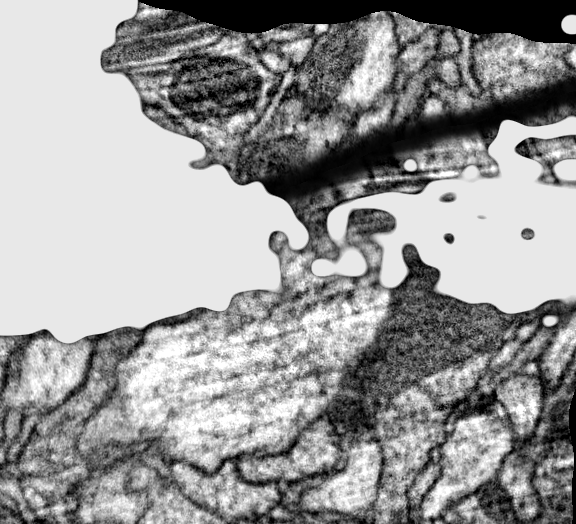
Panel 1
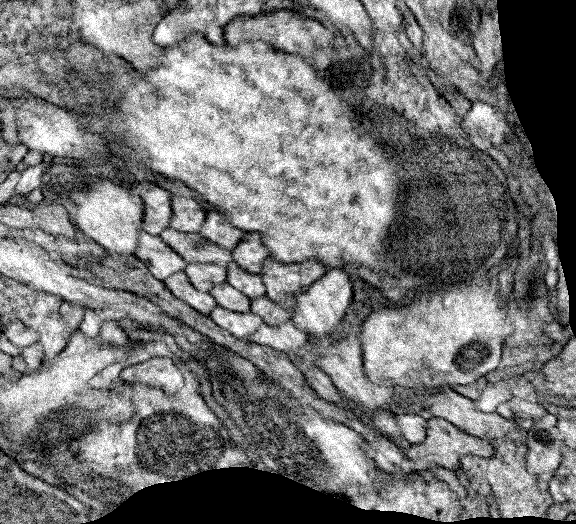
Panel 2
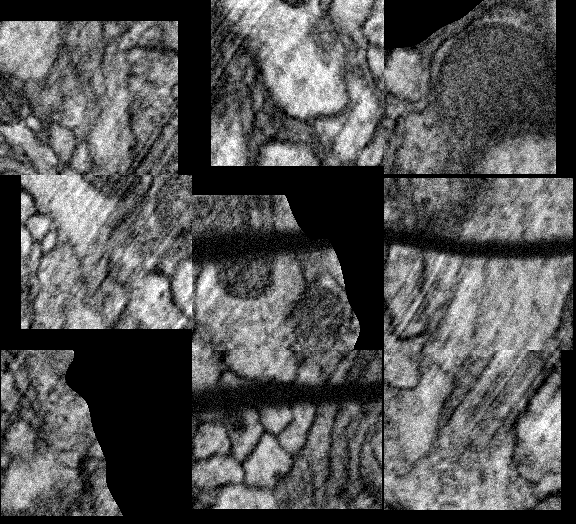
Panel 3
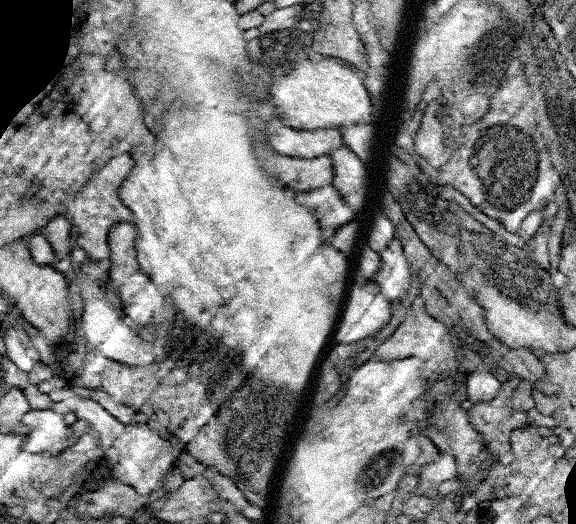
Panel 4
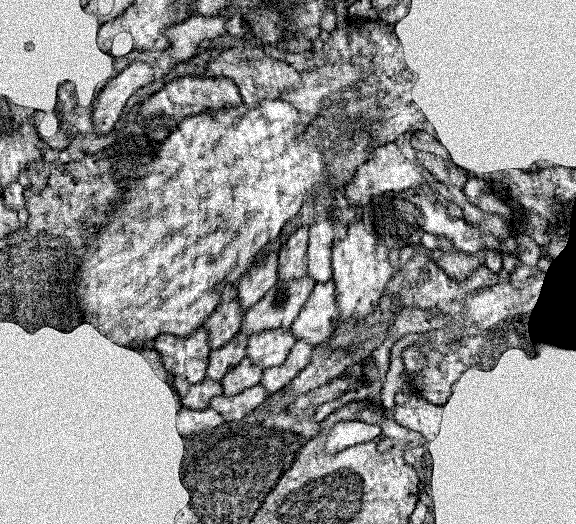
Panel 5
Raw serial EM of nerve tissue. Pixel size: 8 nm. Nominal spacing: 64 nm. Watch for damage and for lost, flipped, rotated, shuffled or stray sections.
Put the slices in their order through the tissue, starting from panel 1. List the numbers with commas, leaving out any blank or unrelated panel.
1, 4, 2, 3, 5

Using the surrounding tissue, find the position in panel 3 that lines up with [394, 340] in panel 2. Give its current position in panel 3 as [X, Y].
[291, 72]

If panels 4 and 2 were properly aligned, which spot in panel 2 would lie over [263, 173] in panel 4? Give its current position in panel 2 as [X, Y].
[189, 186]

